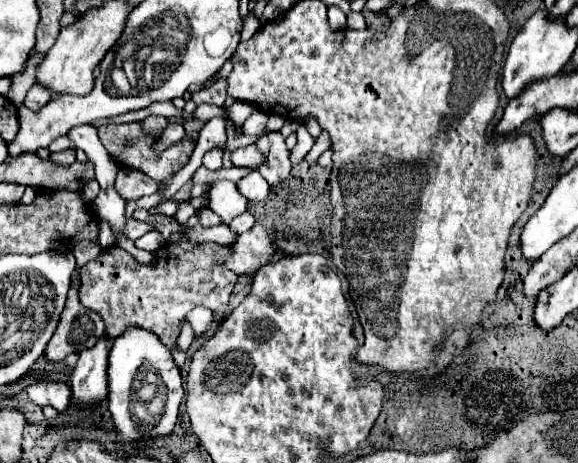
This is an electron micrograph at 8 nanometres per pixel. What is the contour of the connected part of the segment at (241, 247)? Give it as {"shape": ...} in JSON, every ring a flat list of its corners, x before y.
{"shape":[[254,224,248,232,236,236,234,244,228,246,230,254,224,260,224,266,236,274,246,274,258,270,262,264,270,262,276,254,270,236,262,224]]}

